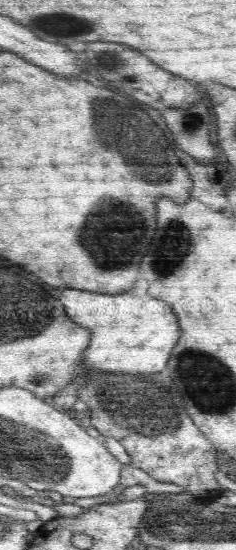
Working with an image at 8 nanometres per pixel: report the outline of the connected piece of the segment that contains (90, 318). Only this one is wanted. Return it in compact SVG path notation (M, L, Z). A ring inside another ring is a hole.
M138 276L134 287L121 294L93 294L86 290L63 290L59 302L65 306L69 318L93 332L91 346L84 353L85 362L95 370L127 372L127 374L149 374L161 372L171 358L173 348L181 338L181 328L171 316L173 310L167 302L159 302L147 290L147 282Z

